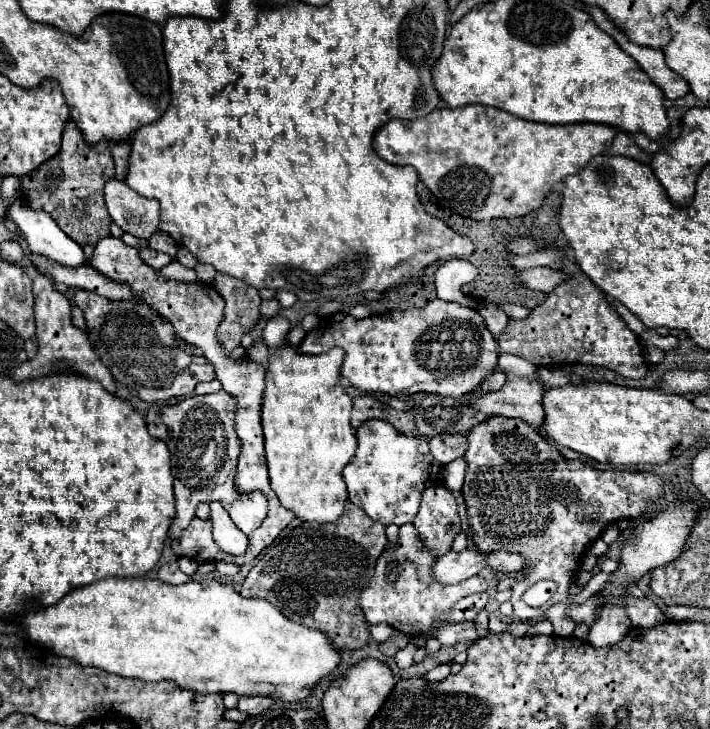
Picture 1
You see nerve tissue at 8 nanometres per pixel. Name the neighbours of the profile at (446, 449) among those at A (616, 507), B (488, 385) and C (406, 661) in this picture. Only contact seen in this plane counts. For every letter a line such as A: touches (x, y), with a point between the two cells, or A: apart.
A: touches (467, 445)
B: apart
C: apart

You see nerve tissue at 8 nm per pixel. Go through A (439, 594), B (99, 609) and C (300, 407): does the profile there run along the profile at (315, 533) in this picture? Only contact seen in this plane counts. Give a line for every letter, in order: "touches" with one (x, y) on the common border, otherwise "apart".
A: touches (364, 588)
B: touches (291, 619)
C: touches (327, 522)

